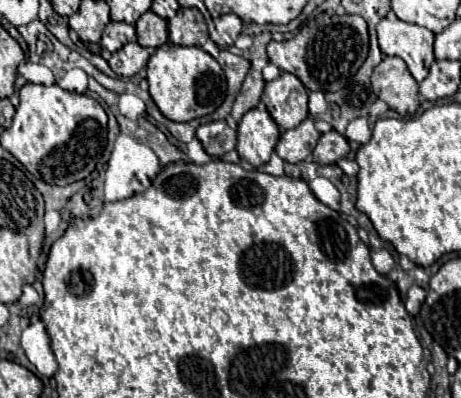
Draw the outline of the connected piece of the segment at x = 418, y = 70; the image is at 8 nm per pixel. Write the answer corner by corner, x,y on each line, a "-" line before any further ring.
387,14
377,26
377,36
379,36
381,52
387,54
387,56
403,58
405,64
409,66
409,72
413,74
413,78
417,82
423,82
423,78
429,72
429,66
435,62
435,56
433,56
433,32
429,32
427,28
421,28
417,24
403,22
395,14

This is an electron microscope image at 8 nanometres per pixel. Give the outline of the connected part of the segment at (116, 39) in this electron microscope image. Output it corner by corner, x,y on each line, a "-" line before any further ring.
109,22
103,30
103,38
101,38
101,48
109,50
109,52
117,52
119,46
125,46
129,40
135,38
135,26
127,24
127,22

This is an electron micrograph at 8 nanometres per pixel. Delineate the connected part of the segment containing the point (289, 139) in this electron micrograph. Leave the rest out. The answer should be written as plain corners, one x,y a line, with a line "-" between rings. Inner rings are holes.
307,118
307,120
303,120
299,126
295,126
295,128
291,128
291,130
285,130
285,132
281,134
281,138
279,138
277,146
275,146
275,152
277,152
285,162
297,164
297,162
305,160
305,158
313,152
319,136
321,136
321,134
317,132
313,120

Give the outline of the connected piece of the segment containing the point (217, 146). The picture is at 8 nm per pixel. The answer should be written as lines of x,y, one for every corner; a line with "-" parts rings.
225,120
201,124
195,134
197,134
199,142
203,144
205,152
215,158
221,158
223,154
231,152
237,144
237,132
233,128
229,128

